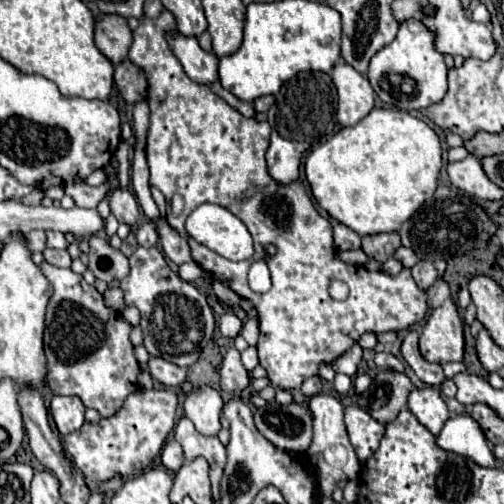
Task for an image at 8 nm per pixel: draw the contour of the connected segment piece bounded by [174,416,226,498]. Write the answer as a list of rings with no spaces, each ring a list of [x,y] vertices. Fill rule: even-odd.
[[[182,416],[174,428],[174,438],[184,448],[186,460],[194,460],[196,456],[204,456],[210,464],[210,482],[212,482],[212,496],[218,498],[220,494],[220,478],[226,464],[226,448],[216,436],[202,436],[194,424]]]

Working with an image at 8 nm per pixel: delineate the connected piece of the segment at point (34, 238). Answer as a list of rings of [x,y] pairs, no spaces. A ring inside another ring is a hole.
[[[30,230],[26,234],[26,246],[30,246],[32,252],[42,252],[46,246],[46,234],[44,230]]]

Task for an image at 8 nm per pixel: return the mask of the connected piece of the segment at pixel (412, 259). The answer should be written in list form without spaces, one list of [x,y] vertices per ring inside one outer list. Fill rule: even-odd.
[[[400,246],[400,248],[394,252],[394,258],[396,258],[398,262],[402,262],[404,268],[412,268],[412,266],[418,262],[416,254],[414,254],[410,248],[404,248],[404,246]]]

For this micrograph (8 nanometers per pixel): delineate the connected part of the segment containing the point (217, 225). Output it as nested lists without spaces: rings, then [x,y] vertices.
[[[200,204],[188,216],[186,230],[196,242],[228,260],[248,260],[254,256],[250,232],[242,220],[218,204]]]

